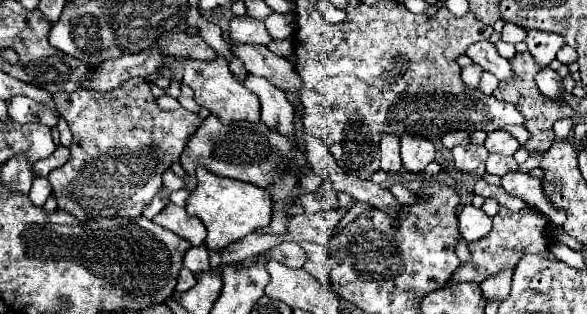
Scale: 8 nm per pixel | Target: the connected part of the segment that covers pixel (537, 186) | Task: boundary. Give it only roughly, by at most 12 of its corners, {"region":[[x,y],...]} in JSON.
{"region":[[527,173],[501,177],[507,195],[537,207],[551,223],[563,225],[563,211],[555,211],[543,195],[543,181]]}

